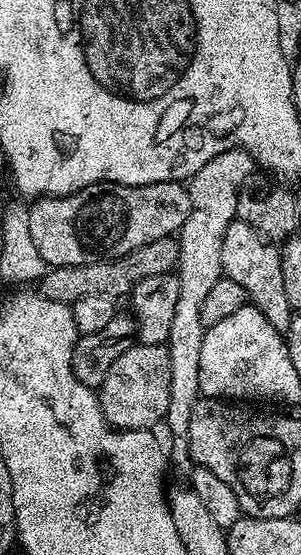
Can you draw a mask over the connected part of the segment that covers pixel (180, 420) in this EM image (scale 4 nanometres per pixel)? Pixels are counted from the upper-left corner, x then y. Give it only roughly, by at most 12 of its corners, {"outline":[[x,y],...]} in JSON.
{"outline":[[244,149],[189,178],[179,300],[167,346],[171,465],[188,474],[201,397],[203,303],[223,276],[223,235],[255,172]]}

